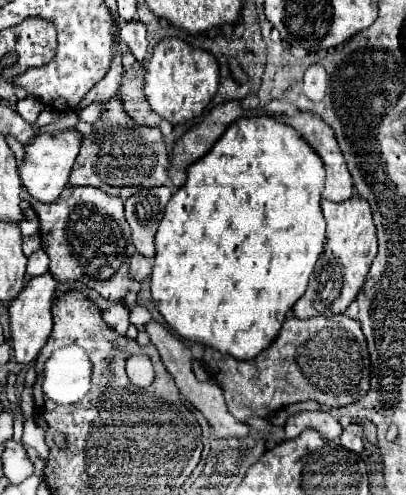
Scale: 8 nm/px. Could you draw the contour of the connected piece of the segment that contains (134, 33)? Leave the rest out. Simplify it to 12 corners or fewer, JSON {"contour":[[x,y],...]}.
{"contour":[[140,21],[122,23],[120,37],[132,55],[146,57],[146,27]]}

